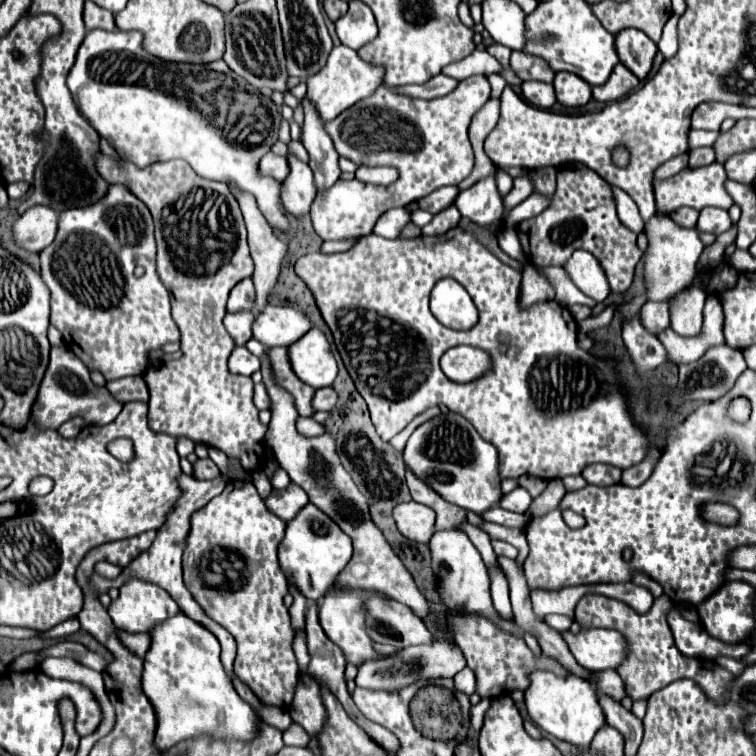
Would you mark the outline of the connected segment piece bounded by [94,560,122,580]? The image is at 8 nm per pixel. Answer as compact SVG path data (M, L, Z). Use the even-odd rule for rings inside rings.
M102 560L100 564L96 564L96 568L94 568L100 576L104 576L104 578L116 578L120 572L122 572L122 568L118 566L118 564L108 564L106 560Z

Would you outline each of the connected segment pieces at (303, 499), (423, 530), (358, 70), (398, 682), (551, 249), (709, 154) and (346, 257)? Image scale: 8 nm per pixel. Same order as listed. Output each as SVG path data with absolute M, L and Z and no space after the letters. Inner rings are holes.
M290 484L286 490L274 490L270 494L270 498L266 500L268 510L272 510L278 518L282 518L284 522L292 520L292 516L296 516L296 512L300 512L300 508L304 508L304 504L308 504L308 496L306 492L300 490L300 486Z
M404 502L394 508L394 520L398 530L412 542L428 544L434 534L436 514L432 508L418 502Z
M334 46L330 52L330 58L326 62L326 66L314 74L312 78L308 78L308 98L316 104L320 116L330 122L334 120L340 112L344 112L346 108L354 106L356 102L372 96L376 92L376 88L384 86L384 66L366 62L358 56L356 50L348 48L348 46Z
M438 636L432 646L410 646L400 650L396 656L384 656L380 660L368 660L358 668L356 686L360 688L380 688L380 690L400 690L412 684L416 678L452 678L466 666L466 660L456 644L446 644Z
M590 168L559 170L550 208L532 220L520 222L516 230L524 252L534 266L564 266L578 248L592 252L606 272L612 294L622 294L630 288L634 268L642 258L642 252L636 244L636 234L628 230L616 216L610 184Z
M696 148L690 150L690 166L706 166L716 160L716 154L712 148Z
M456 226L452 230L448 230L444 236L416 236L416 238L398 238L398 240L388 240L388 238L382 238L382 236L376 236L376 234L368 234L364 238L360 238L348 252L342 252L342 254L322 254L322 252L314 252L314 254L306 254L302 256L298 262L296 262L296 274L308 284L308 288L312 290L314 298L316 298L316 304L326 320L326 324L330 326L332 334L334 334L334 342L336 342L336 348L346 364L346 370L350 372L358 392L362 394L362 398L366 400L368 404L368 410L370 410L370 416L372 416L372 422L376 426L376 432L378 436L388 442L394 434L398 434L412 418L416 418L420 412L428 410L428 408L434 408L434 406L446 406L450 412L454 414L460 414L464 416L476 430L478 434L492 442L496 448L498 448L498 454L500 454L500 476L502 478L518 478L522 474L530 474L530 476L536 476L536 478L544 478L544 480L554 480L554 478L564 478L564 476L570 476L570 474L580 474L584 470L584 466L592 464L592 462L604 462L604 464L614 464L614 466L620 466L620 468L626 468L626 466L632 466L632 464L638 464L642 462L648 452L652 450L652 442L650 442L650 434L646 430L642 430L642 426L634 420L632 416L632 410L630 410L630 400L628 400L628 394L624 392L624 386L620 386L620 378L618 378L618 372L616 372L616 366L612 366L612 360L610 358L598 358L594 356L592 352L588 350L582 350L578 346L578 340L576 340L576 322L574 318L570 316L568 310L564 310L564 306L560 306L558 302L540 302L540 304L534 304L526 310L516 310L516 288L520 286L520 278L516 276L516 270L506 266L504 262L500 262L474 234L474 230L470 228L464 228L464 226ZM440 278L454 278L458 280L470 294L470 298L474 300L476 308L478 308L478 314L480 314L480 320L474 328L470 330L450 330L446 326L442 326L432 314L430 314L430 308L428 308L428 298L430 298L430 292L434 288L434 284L440 280ZM458 344L470 344L470 346L478 346L486 352L490 352L492 356L492 362L494 362L494 368L490 374L474 380L474 382L468 382L468 384L458 384L458 382L452 382L444 376L444 372L438 368L438 362L442 358L442 354L452 348L452 346L458 346ZM540 366L546 366L548 370L548 376L542 376L540 374ZM418 374L424 374L420 378L420 384L416 386L416 390L412 392L412 380L414 376Z

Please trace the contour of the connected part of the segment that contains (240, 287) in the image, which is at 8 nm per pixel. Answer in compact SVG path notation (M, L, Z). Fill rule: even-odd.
M252 278L240 280L228 298L228 312L238 312L238 310L252 310L254 312L254 286Z

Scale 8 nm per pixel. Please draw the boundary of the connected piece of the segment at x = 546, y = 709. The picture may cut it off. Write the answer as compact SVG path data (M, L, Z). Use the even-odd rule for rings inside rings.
M532 672L530 686L524 692L524 702L534 724L558 740L570 742L580 750L588 750L596 732L606 726L604 712L598 704L598 694L588 680L580 676L554 676L552 672Z

